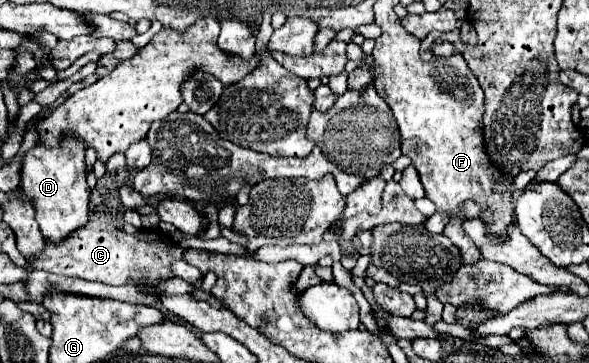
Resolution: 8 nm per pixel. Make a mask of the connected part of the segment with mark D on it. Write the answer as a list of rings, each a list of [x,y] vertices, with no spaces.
[[[64,139],[60,147],[34,145],[22,157],[20,189],[34,205],[36,221],[40,225],[42,235],[52,243],[66,239],[72,231],[88,223],[90,189],[86,185],[84,155],[86,147],[82,143],[76,143],[76,139]]]

